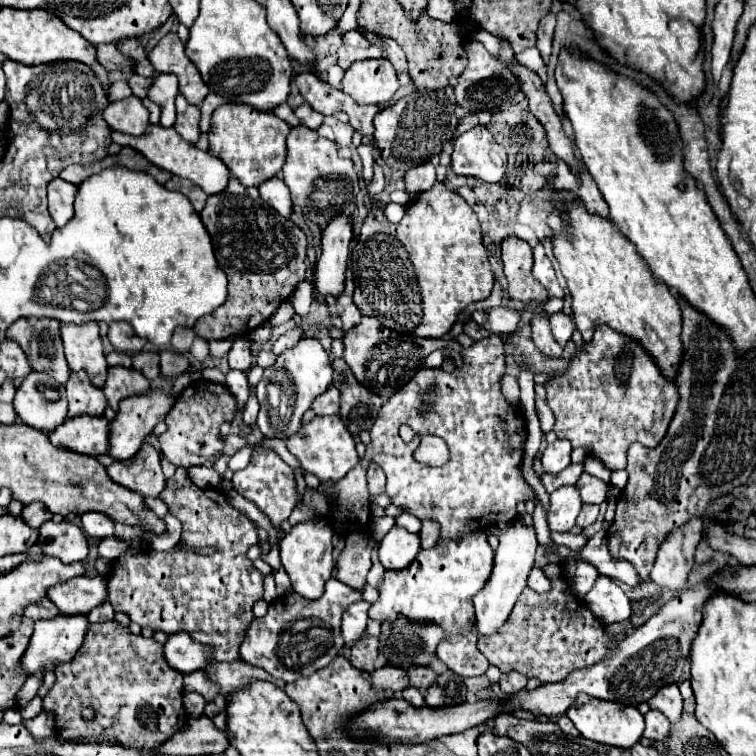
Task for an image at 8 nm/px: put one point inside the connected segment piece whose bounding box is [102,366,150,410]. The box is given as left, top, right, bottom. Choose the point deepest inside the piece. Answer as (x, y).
(121, 382)

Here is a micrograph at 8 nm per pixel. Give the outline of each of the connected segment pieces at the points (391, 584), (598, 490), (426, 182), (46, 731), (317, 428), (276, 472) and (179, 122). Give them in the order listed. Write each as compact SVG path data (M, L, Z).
M482 530L472 532L472 534L464 536L460 542L458 540L438 540L438 544L434 548L420 552L418 556L420 558L416 558L412 562L412 566L408 566L406 570L384 574L384 584L380 586L380 600L370 606L368 614L372 618L380 620L380 622L382 620L392 622L398 614L404 614L412 622L424 622L424 620L436 622L448 634L448 638L442 644L438 644L438 648L436 648L438 658L448 666L448 669L458 676L480 676L480 674L484 674L490 664L476 646L478 634L472 630L474 621L472 621L470 614L472 614L474 594L478 594L478 590L482 590L482 586L486 586L486 582L490 580L490 570L494 566L494 550L486 542L486 532L482 532Z
M582 474L576 482L578 490L580 490L580 496L584 502L590 502L590 504L602 504L606 500L606 482L602 482L600 478L594 478L592 474Z
M424 162L416 168L410 168L406 174L404 174L404 184L406 184L406 192L410 196L416 196L424 190L428 190L432 184L436 182L436 172L434 172L434 166L430 162Z
M42 712L32 720L24 720L22 724L26 726L26 730L30 730L30 736L34 740L50 738L54 734L54 714L50 716L50 712Z
M314 416L308 424L302 426L302 430L298 430L298 434L292 434L286 440L286 444L288 450L300 460L302 468L320 478L320 482L328 480L338 482L340 478L346 476L348 470L352 470L358 464L358 452L354 440L346 430L346 424L338 416Z
M256 448L254 450L250 464L244 470L234 472L232 484L234 484L234 490L238 494L242 494L246 500L252 500L262 512L266 512L276 528L280 526L282 520L286 520L292 514L292 510L298 502L294 470L276 452L266 450L266 448Z
M182 94L176 96L176 124L174 130L190 144L196 144L200 130L198 130L198 122L200 122L200 110L198 106L190 104Z

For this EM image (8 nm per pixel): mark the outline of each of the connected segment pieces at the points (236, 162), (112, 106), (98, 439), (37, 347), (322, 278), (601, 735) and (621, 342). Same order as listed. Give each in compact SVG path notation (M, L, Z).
M222 104L212 114L208 132L210 152L220 158L232 176L244 186L258 186L280 172L286 160L286 136L290 126L272 112L260 112L246 104Z
M130 96L118 102L110 102L108 108L104 110L104 120L112 130L132 134L132 136L142 136L148 128L148 108L142 104L138 96Z
M74 416L66 418L62 426L50 432L54 446L64 446L80 454L108 454L110 448L110 428L104 416Z
M20 318L18 322L14 322L8 330L8 338L16 340L24 354L28 356L28 362L32 366L32 370L38 372L46 372L52 378L56 378L60 384L64 384L68 380L68 364L64 358L64 350L62 350L62 340L60 340L60 324L56 320L48 320L48 318Z
M342 214L332 218L326 230L322 232L320 258L316 262L316 272L314 272L316 290L326 300L336 298L344 288L344 272L346 272L350 242L352 242L350 216Z
M580 694L574 704L568 708L566 716L574 722L576 730L584 736L590 738L594 742L602 742L602 744L610 744L610 746L620 746L620 748L632 748L638 738L644 732L644 718L638 712L636 706L624 706L618 702L606 702L606 700L598 700L598 698L590 698L586 694Z
M606 324L594 330L590 342L576 348L564 374L554 374L544 388L556 416L556 436L566 438L572 448L584 448L586 456L598 458L610 470L626 466L626 450L632 442L656 448L678 406L676 384L660 372L644 346Z

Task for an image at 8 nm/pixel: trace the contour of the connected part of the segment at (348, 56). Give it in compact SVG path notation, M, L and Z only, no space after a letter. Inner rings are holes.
M342 44L342 46L338 48L338 66L346 70L350 64L354 64L354 62L358 62L358 60L378 58L378 56L382 56L382 54L380 54L380 50L374 48L374 46L370 46L370 48L350 48L350 46Z

